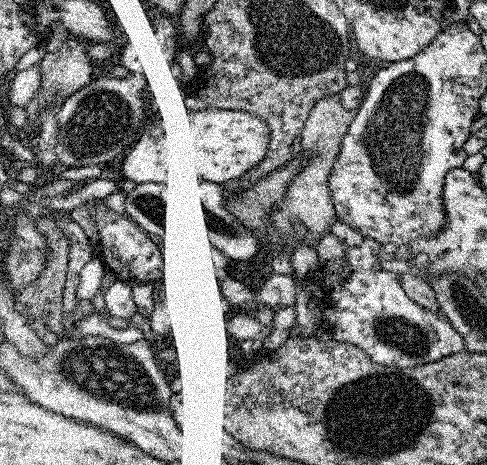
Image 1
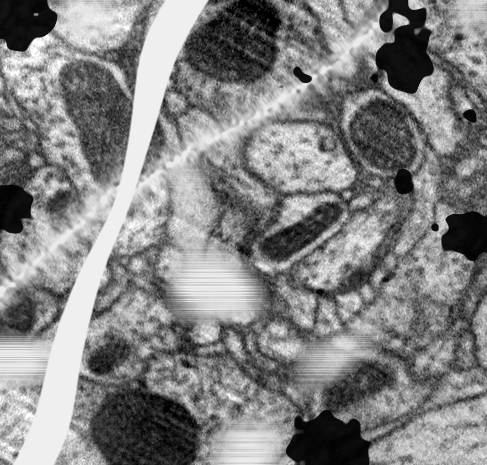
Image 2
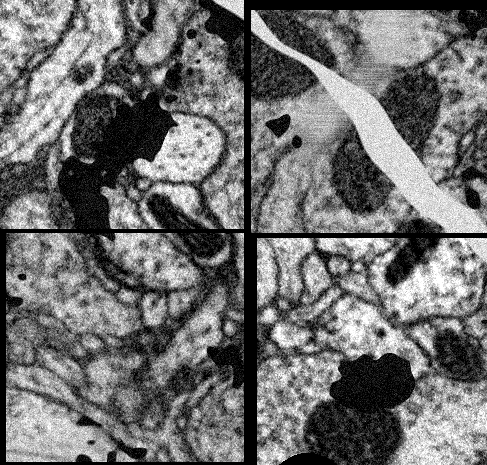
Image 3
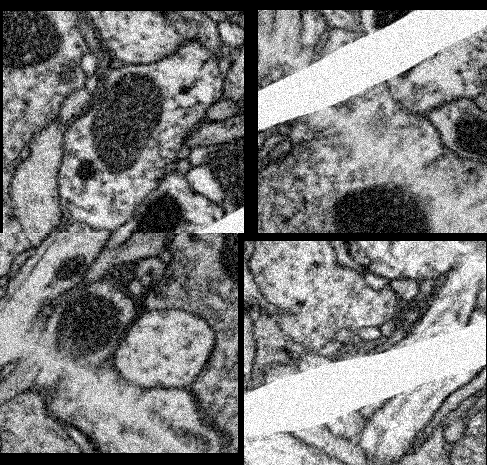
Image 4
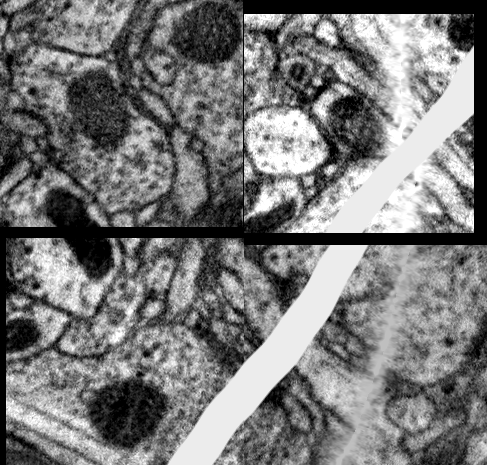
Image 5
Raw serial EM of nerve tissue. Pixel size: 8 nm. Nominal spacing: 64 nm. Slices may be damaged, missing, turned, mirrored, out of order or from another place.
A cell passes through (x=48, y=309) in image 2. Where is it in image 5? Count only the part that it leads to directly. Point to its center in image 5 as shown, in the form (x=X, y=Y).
(x=22, y=335)

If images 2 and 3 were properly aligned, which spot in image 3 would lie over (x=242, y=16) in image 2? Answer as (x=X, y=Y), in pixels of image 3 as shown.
(x=279, y=22)

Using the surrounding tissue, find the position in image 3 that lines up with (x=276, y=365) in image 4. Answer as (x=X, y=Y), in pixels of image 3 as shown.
(x=33, y=371)

